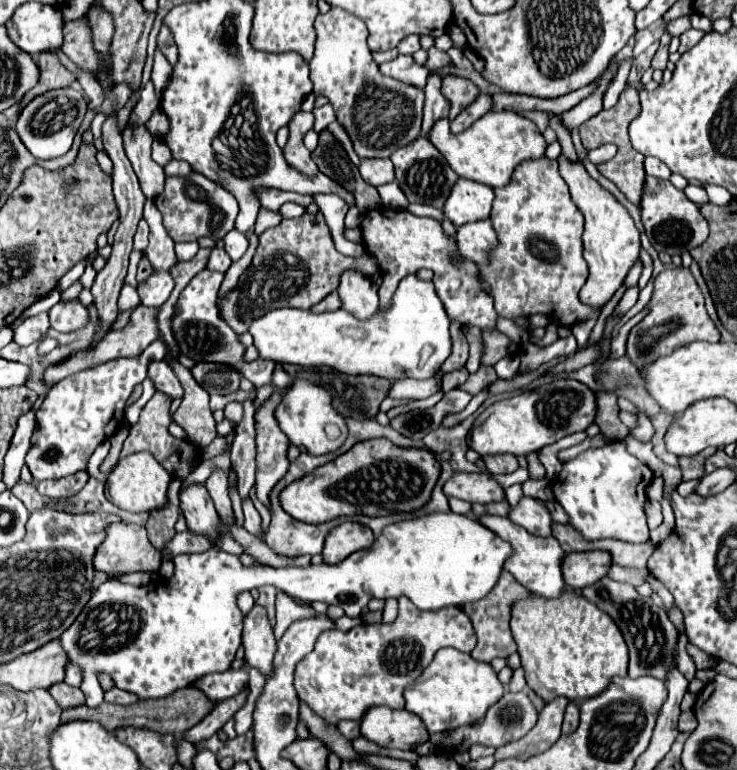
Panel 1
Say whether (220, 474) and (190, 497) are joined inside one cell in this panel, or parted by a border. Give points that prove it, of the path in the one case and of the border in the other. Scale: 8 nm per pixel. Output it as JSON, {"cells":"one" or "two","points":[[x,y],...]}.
{"cells":"two","points":[[205,484],[206,489],[210,494],[210,497],[212,497],[213,499],[216,511],[219,513],[221,522]]}

